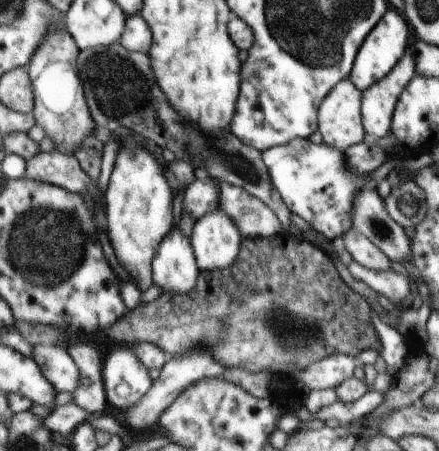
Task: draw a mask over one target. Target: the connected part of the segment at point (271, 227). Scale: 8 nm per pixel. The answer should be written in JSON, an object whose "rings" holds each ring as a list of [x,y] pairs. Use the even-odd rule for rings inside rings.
{"rings":[[[224,181],[220,184],[219,209],[222,209],[237,224],[243,238],[275,237],[283,232],[277,216],[261,200],[248,194],[243,188]]]}

